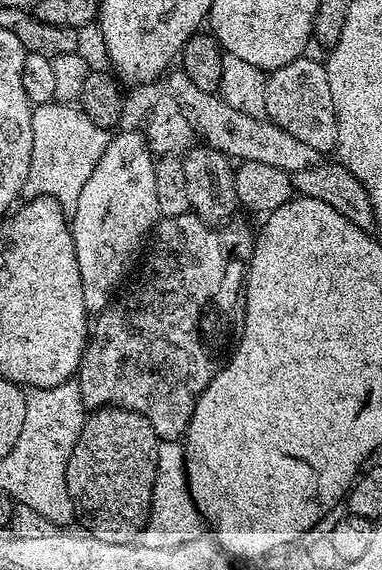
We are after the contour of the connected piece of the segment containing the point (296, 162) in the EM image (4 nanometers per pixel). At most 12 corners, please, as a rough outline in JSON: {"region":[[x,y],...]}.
{"region":[[181,68],[167,88],[201,141],[283,172],[318,165],[316,148],[265,116],[200,91]]}

